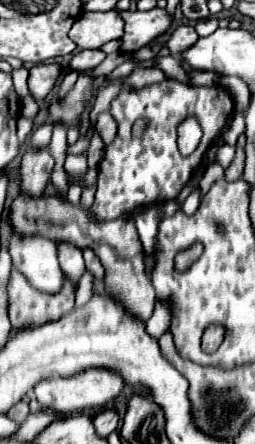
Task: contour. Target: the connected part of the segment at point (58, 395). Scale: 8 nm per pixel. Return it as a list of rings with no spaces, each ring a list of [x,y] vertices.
[[[91,368],[83,370],[69,378],[47,378],[35,386],[35,396],[43,406],[61,410],[61,412],[73,412],[83,408],[101,408],[107,406],[111,400],[115,400],[125,386],[125,380],[119,372],[107,370],[107,368]]]

